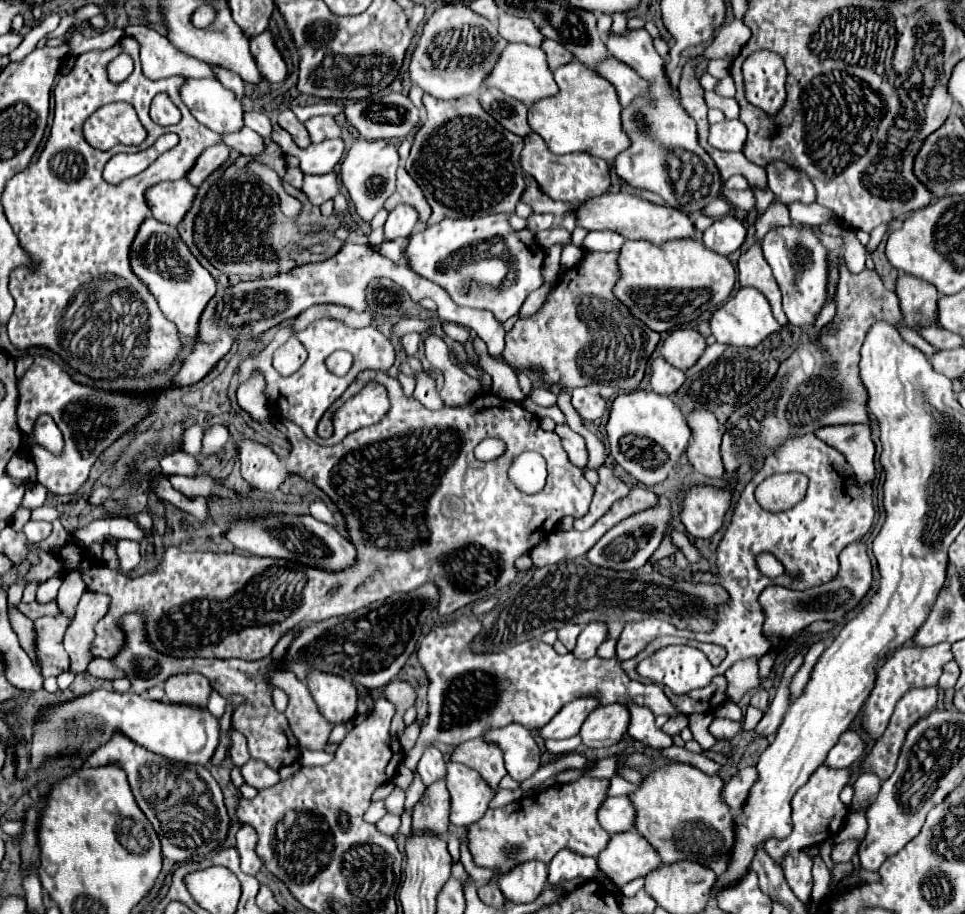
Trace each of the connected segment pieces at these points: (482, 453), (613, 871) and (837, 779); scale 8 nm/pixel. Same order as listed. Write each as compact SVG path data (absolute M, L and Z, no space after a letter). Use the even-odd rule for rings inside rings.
M485 439L483 443L479 443L479 447L474 450L477 459L489 460L499 457L505 451L505 445L499 439Z
M635 831L611 835L607 847L597 855L599 869L617 885L625 885L637 877L645 877L659 867L657 851Z
M821 765L807 781L807 785L799 787L791 807L793 807L793 833L785 839L785 841L769 841L765 843L765 851L767 855L771 855L771 859L775 859L775 863L783 863L785 855L789 855L791 851L801 851L805 845L819 845L821 837L835 837L841 827L843 821L847 817L847 807L841 803L839 793L841 789L849 783L849 769L829 769L825 765Z

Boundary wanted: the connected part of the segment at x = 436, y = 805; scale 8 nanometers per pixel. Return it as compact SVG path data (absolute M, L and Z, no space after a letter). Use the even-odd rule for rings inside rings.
M445 781L431 783L413 807L413 829L445 835L449 827L449 791Z

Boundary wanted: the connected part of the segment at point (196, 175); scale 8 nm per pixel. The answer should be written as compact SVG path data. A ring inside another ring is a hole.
M223 143L209 147L207 151L203 151L203 155L199 155L195 167L191 167L191 173L187 173L187 181L191 181L193 185L201 185L205 177L227 159L227 155L229 155L229 147Z

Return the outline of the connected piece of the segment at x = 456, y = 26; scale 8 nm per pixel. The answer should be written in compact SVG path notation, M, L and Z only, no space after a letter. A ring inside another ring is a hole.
M441 7L429 17L423 33L419 35L419 43L409 63L411 81L437 99L471 95L483 85L505 45L507 41L497 35L495 23L489 19L467 7Z

